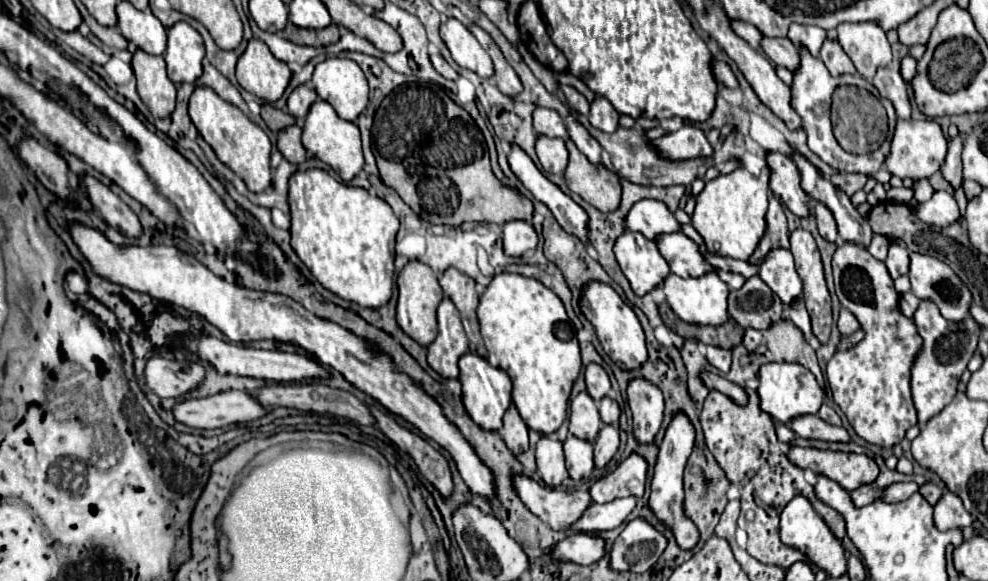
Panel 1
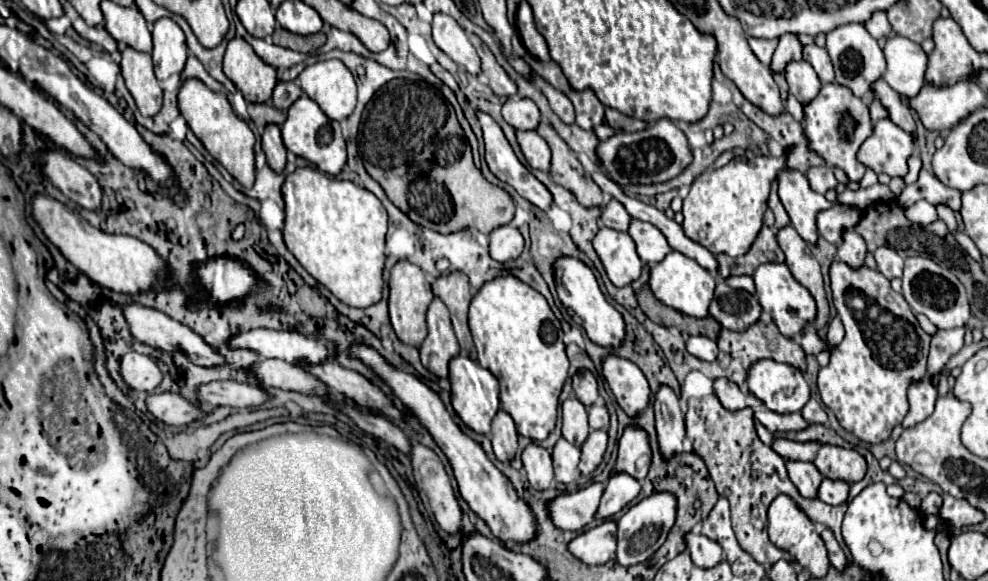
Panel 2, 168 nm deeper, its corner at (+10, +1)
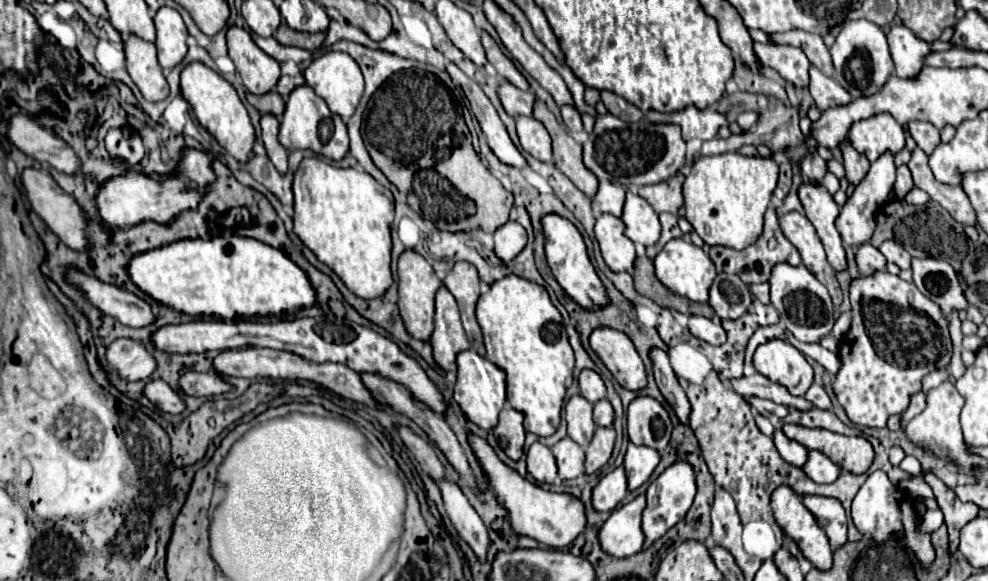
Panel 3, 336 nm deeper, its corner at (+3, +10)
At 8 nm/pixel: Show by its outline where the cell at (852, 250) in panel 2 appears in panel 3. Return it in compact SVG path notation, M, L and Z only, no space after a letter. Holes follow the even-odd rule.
M871 244L867 246L859 246L857 250L857 266L861 270L863 276L871 276L873 272L879 272L879 270L885 270L885 256Z

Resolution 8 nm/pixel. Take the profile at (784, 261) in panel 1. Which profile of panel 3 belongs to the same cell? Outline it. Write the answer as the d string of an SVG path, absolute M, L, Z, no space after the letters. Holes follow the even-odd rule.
M801 264L801 266L775 266L771 274L771 304L779 312L781 322L793 336L807 344L821 344L825 336L831 334L835 318L833 318L833 304L827 288Z

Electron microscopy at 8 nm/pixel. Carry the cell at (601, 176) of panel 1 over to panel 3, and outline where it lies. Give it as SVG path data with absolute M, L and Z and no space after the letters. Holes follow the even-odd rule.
M535 100L533 106L533 118L537 118L551 134L553 140L553 164L589 198L597 190L597 178L591 174L583 162L581 162L581 144L573 140L573 136L561 126L555 116L547 110L547 106L541 100Z

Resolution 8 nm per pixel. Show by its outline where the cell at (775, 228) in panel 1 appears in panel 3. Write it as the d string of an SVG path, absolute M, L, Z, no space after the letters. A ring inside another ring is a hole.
M769 206L769 210L765 212L765 232L761 234L761 238L755 244L747 246L745 250L733 250L733 248L727 248L727 246L711 246L709 256L711 256L717 272L737 274L747 286L769 282L769 276L771 276L771 270L773 270L775 264L781 264L781 262L787 262L791 266L799 266L801 264L801 256L799 256L797 248L783 236L783 232L779 228L779 222L777 222L773 206Z

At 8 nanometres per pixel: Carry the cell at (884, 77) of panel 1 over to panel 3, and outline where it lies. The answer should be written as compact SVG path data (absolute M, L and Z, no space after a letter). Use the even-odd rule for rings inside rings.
M911 122L909 124L909 130L911 130L911 136L915 138L917 146L927 154L931 156L931 152L937 148L937 144L941 142L939 140L939 130L931 124L931 122Z

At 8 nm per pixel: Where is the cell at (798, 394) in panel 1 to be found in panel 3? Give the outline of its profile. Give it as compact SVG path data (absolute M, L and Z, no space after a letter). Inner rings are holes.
M781 338L759 344L753 354L753 366L773 382L783 384L795 396L803 396L813 384L813 368L805 356Z

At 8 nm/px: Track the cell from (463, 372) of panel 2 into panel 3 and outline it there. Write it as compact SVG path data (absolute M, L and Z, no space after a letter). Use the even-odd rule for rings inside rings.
M465 350L457 356L457 384L455 384L455 402L461 406L465 416L479 428L493 430L501 408L505 406L505 374L501 368L491 364L487 358L479 356L475 350Z

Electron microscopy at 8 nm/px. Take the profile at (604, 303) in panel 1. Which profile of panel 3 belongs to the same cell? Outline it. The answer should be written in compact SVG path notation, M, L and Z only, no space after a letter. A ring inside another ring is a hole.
M545 214L541 218L543 224L543 234L545 234L545 254L547 254L547 262L551 266L551 272L555 276L555 280L559 282L559 286L583 308L587 310L597 310L601 306L607 304L607 294L603 294L603 284L599 280L599 276L595 274L595 268L587 256L587 248L583 242L583 236L579 234L579 230L573 226L573 222L569 222L567 218L559 216L559 214Z

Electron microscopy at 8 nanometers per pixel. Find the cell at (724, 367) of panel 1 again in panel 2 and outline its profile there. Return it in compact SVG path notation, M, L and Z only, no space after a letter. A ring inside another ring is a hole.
M698 335L698 337L690 337L686 341L686 349L688 353L692 353L694 357L702 359L702 361L714 361L716 355L718 355L718 345L716 341L704 337L704 335Z

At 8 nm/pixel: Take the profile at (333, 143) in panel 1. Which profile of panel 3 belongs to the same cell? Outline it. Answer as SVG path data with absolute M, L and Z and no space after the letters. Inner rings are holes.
M307 84L297 86L287 98L279 126L279 142L287 150L313 150L315 154L327 156L331 160L341 160L349 152L349 138L343 120L333 114L327 108L325 100L319 98Z

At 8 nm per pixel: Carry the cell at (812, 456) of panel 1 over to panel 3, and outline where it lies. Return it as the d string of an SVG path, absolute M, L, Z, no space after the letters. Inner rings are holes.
M783 424L787 438L803 444L809 450L819 450L841 470L865 474L873 462L873 446L863 436L843 436L823 428L805 428L799 424Z

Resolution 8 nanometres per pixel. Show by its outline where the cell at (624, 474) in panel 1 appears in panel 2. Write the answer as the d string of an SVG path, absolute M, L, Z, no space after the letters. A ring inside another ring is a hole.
M626 427L624 435L620 437L618 459L610 477L616 473L628 473L630 477L642 481L648 473L650 459L652 459L652 451L648 445L646 431L638 427Z

